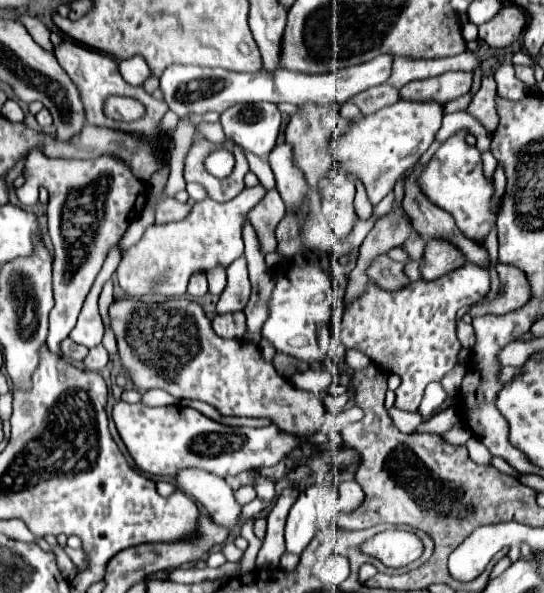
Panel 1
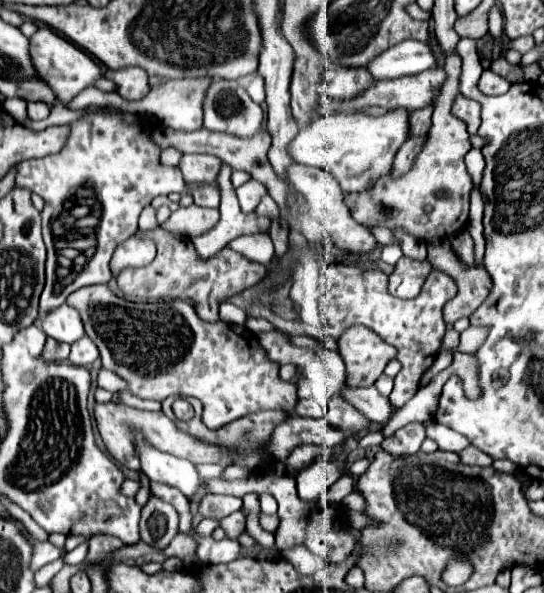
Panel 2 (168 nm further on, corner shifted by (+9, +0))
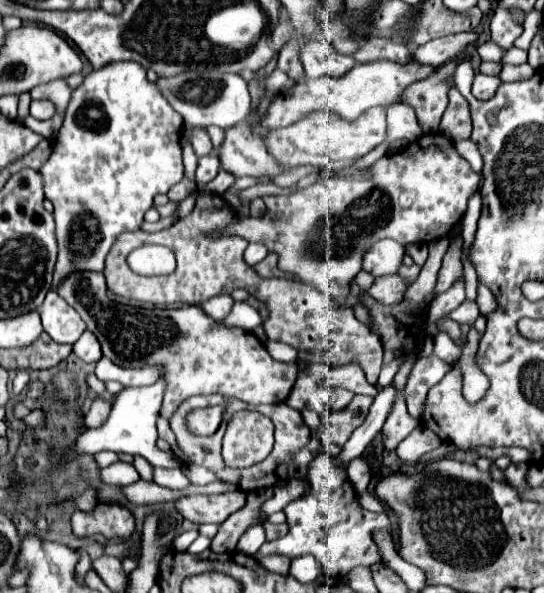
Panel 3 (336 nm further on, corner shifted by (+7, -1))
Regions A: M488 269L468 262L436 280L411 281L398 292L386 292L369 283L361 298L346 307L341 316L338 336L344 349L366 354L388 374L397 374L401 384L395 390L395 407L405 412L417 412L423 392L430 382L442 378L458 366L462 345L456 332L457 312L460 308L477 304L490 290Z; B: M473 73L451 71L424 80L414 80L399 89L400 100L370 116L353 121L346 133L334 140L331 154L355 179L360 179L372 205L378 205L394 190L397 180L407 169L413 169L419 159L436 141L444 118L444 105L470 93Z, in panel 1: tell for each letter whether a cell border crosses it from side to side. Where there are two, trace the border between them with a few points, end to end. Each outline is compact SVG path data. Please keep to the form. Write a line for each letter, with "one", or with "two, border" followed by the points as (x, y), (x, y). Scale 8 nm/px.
A: one
B: two, border (400, 99), (428, 99), (444, 104)

